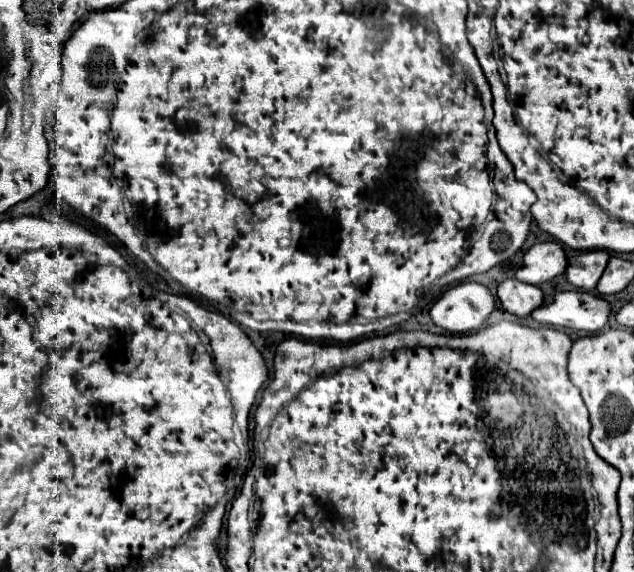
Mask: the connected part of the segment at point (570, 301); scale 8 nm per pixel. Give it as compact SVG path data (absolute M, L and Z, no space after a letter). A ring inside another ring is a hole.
M562 291L554 295L554 301L550 305L542 305L530 315L542 325L598 333L608 323L610 305L598 295L584 291Z

